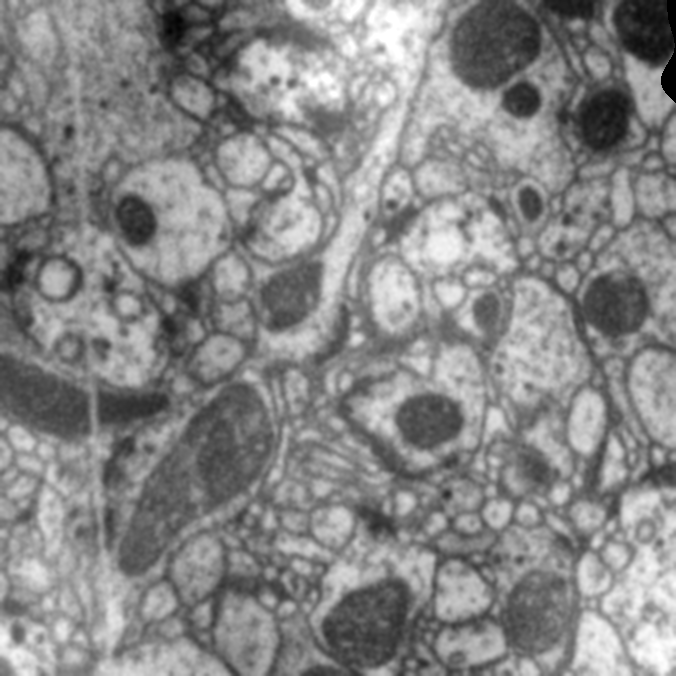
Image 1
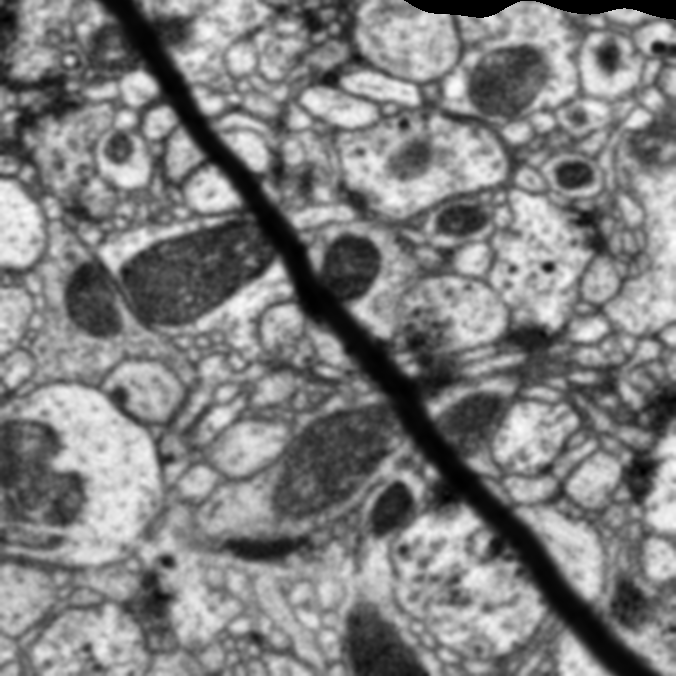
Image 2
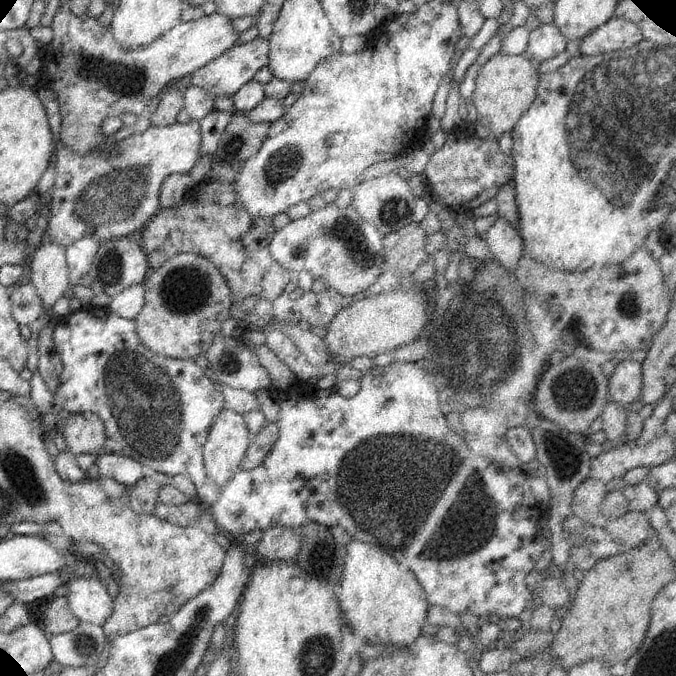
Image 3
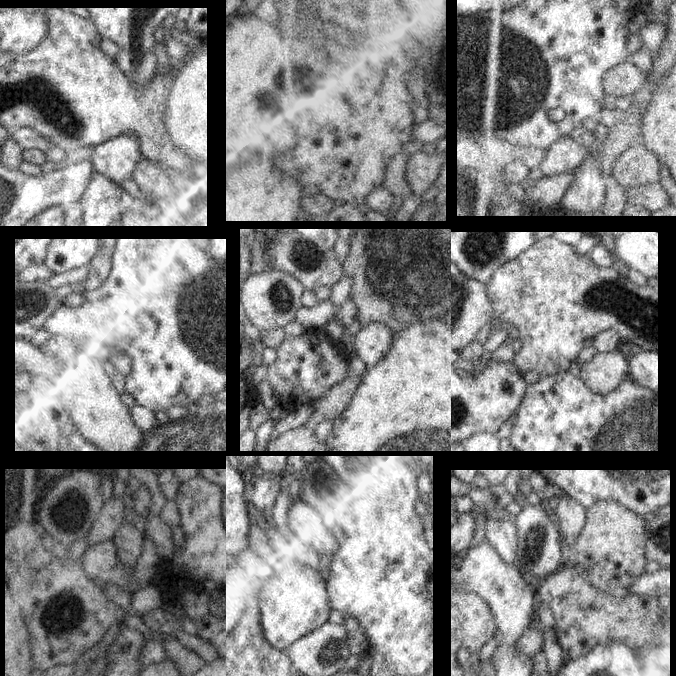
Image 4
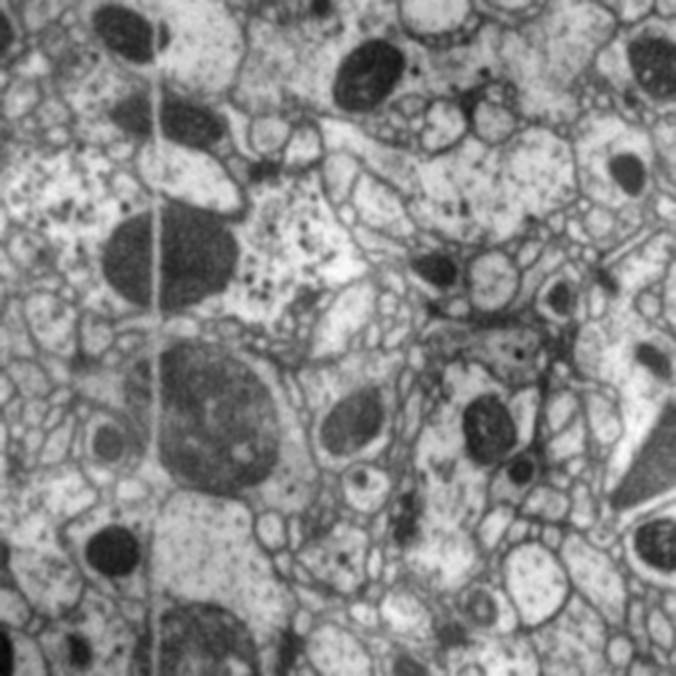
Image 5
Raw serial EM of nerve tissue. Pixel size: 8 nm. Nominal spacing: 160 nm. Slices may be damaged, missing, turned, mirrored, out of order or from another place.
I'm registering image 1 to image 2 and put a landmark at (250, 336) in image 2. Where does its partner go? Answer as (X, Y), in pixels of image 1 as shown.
(315, 560)

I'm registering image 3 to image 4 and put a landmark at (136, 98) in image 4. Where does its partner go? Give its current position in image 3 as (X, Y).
(219, 602)

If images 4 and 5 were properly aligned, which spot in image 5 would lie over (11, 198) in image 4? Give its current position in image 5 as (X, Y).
(408, 166)

